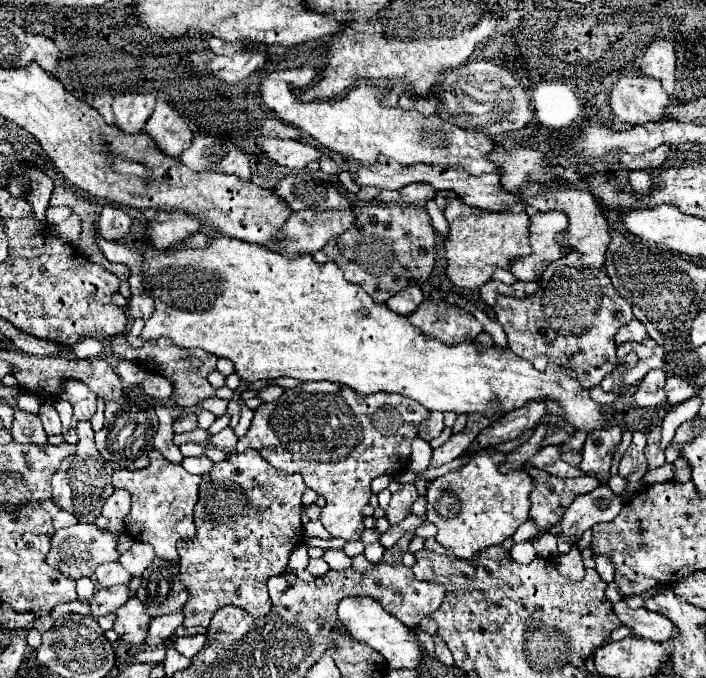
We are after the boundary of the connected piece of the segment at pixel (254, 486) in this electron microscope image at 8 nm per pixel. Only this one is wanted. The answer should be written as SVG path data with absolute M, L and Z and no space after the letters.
M246 450L242 454L230 454L228 460L224 462L218 462L208 474L202 476L202 484L200 484L200 500L194 508L194 522L196 522L196 536L194 538L186 538L186 540L180 540L178 542L178 554L180 554L180 578L188 590L188 602L184 604L182 612L184 612L184 626L190 628L190 626L208 626L214 612L220 610L222 606L238 606L238 608L244 608L250 616L254 618L264 618L264 614L270 612L270 598L268 598L268 590L266 590L266 580L270 576L276 576L280 574L286 564L288 564L288 556L290 552L300 546L304 542L304 528L302 528L302 522L300 522L300 512L302 512L302 492L306 490L304 486L304 480L300 474L288 474L288 472L282 472L282 470L276 470L272 468L256 450Z

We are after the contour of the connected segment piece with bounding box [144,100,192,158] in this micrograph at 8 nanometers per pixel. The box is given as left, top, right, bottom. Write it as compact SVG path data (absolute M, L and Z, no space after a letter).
M164 100L156 102L152 116L148 118L144 132L150 134L168 156L180 156L192 142L192 132L176 112L176 108Z

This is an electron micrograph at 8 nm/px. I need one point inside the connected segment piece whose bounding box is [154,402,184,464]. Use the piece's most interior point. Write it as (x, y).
(163, 442)

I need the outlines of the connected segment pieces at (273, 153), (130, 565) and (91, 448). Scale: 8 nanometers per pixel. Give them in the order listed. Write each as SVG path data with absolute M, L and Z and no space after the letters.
M264 138L262 140L264 154L286 168L302 168L312 160L318 160L322 152L310 144L300 144L298 140L280 140L280 138Z
M132 540L130 550L120 556L120 564L136 578L136 576L140 576L152 564L154 556L156 554L154 554L154 550L152 550L152 546L148 542Z
M78 422L78 444L76 454L64 458L58 472L52 476L52 500L62 510L72 512L80 522L94 522L94 518L100 514L104 502L112 496L112 466L102 458L94 444L94 430L90 422Z

